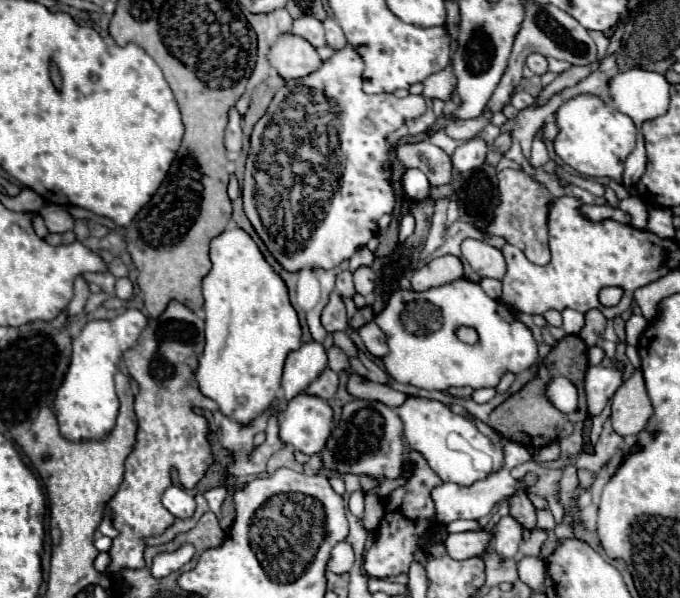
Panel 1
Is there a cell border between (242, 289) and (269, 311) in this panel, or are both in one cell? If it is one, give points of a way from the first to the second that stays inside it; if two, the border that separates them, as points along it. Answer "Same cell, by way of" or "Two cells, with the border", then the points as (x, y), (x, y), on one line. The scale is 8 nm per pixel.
Same cell, by way of (253, 303)

